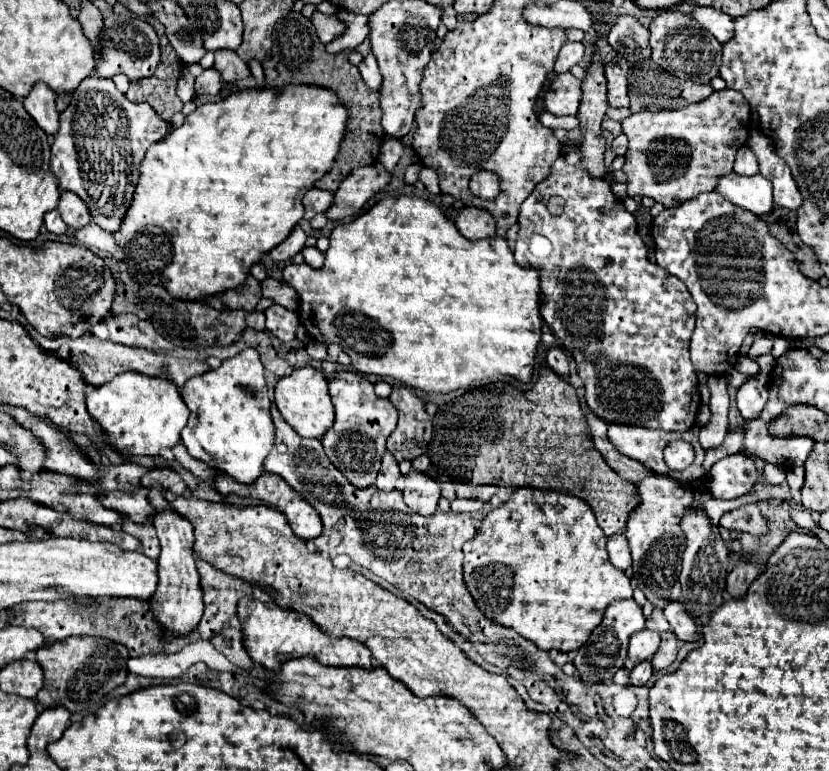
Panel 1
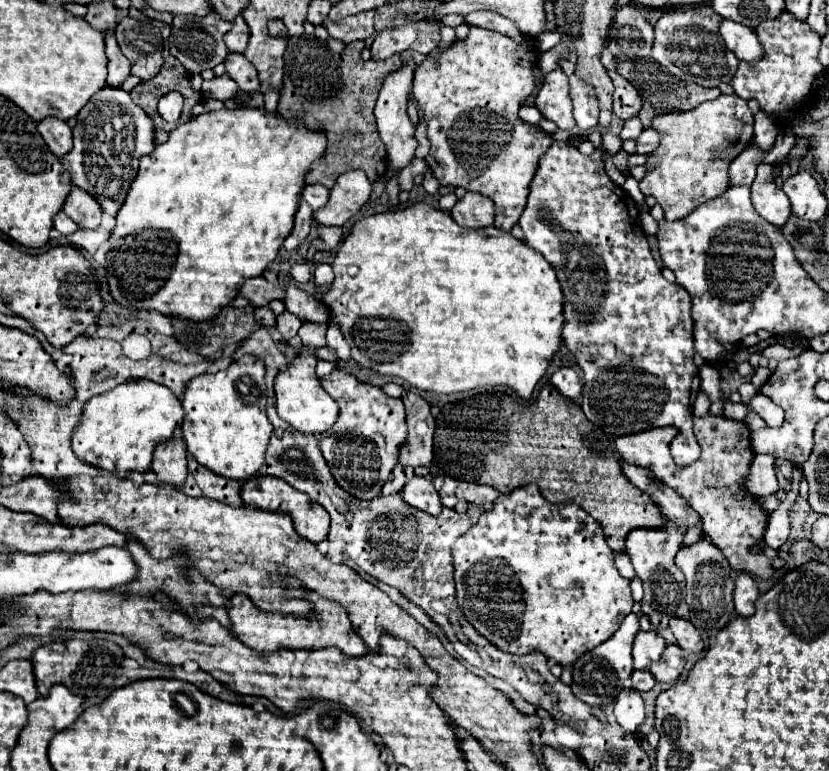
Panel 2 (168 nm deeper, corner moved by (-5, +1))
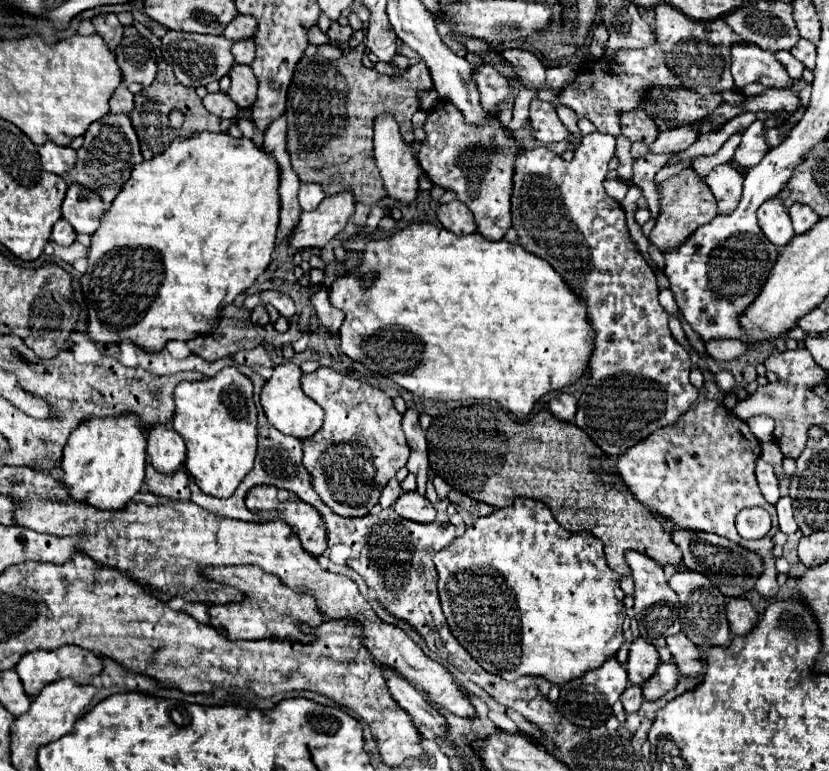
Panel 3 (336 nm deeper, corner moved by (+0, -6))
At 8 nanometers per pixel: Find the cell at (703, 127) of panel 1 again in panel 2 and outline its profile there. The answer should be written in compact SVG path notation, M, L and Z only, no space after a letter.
M720 95L692 111L660 115L652 127L660 133L660 145L646 163L652 169L640 181L640 189L658 201L664 219L678 221L728 189L728 165L752 143L754 115L742 97Z

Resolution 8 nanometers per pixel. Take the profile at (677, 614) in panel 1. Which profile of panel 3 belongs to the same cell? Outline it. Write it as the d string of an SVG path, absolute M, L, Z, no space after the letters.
M673 634L667 638L667 648L673 654L673 662L685 676L699 676L703 672L703 660L699 656L699 648L685 636Z

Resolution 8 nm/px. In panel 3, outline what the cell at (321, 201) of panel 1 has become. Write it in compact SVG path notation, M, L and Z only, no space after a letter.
M301 184L301 190L299 190L299 204L305 212L309 210L315 210L321 200L325 198L325 192L321 190L319 184Z

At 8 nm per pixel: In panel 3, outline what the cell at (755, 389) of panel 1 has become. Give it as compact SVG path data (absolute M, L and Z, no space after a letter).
M753 416L751 420L747 420L751 432L757 436L759 442L769 442L773 440L773 420L769 416Z

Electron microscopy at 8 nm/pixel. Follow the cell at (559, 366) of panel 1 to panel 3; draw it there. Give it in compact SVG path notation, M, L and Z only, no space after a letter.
M561 392L561 394L557 394L557 398L553 398L553 400L549 402L549 410L551 410L557 418L567 420L567 422L573 422L575 412L577 412L577 402L575 402L575 398L573 398L571 394Z

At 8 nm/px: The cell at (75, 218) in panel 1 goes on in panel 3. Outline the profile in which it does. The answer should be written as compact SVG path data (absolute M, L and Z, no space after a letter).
M79 184L69 186L61 206L61 214L63 220L67 220L77 234L95 234L103 212L103 202L99 202L99 196L95 196L95 192Z

